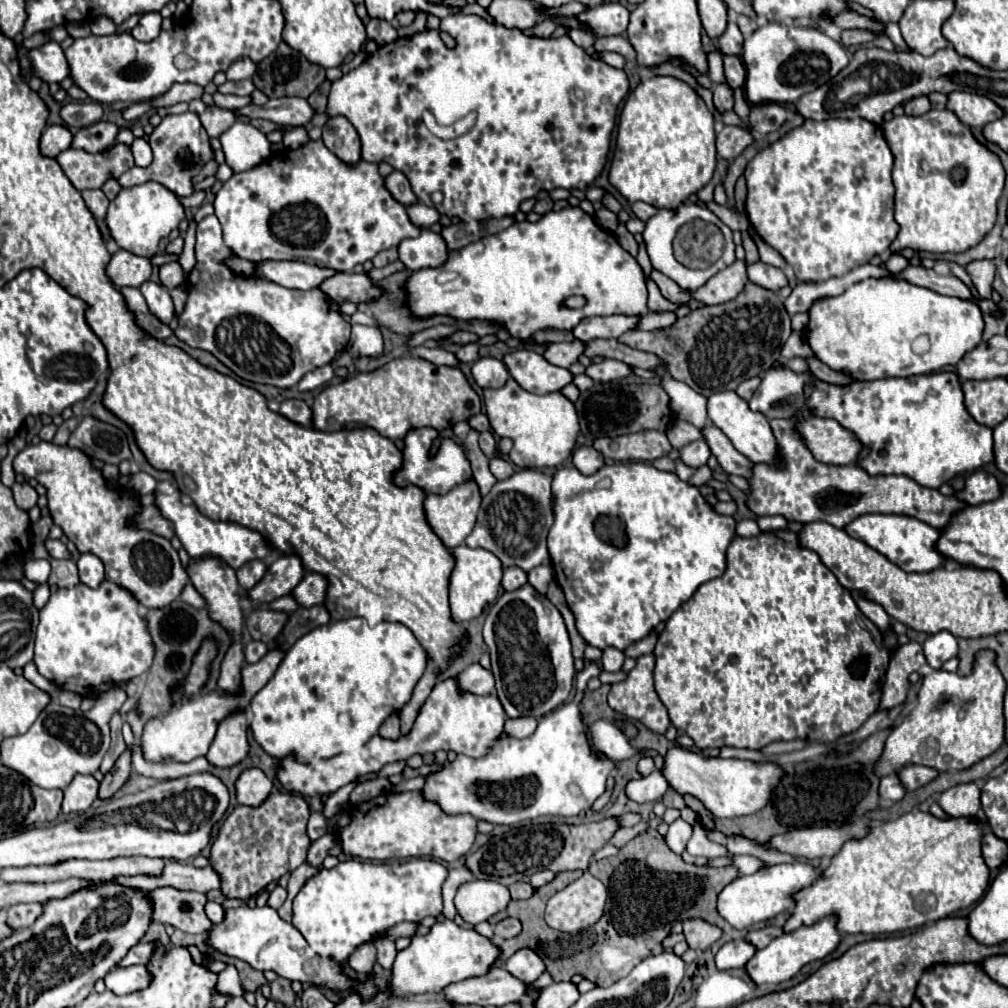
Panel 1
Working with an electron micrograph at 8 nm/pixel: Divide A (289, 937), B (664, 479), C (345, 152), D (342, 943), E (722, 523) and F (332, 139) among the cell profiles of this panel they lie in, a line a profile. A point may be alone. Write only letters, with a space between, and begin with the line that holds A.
A
B E
C F
D

